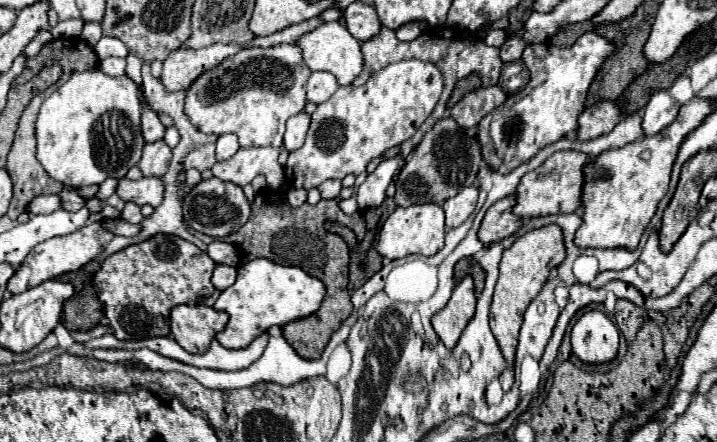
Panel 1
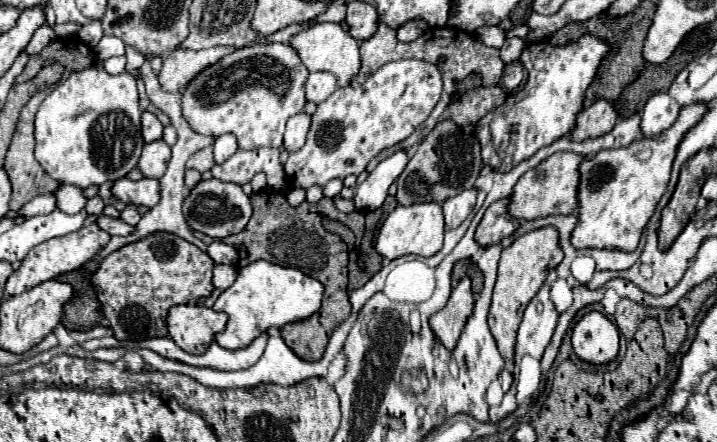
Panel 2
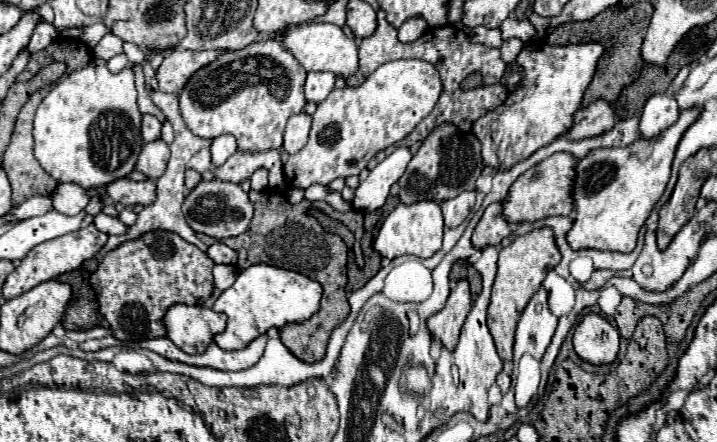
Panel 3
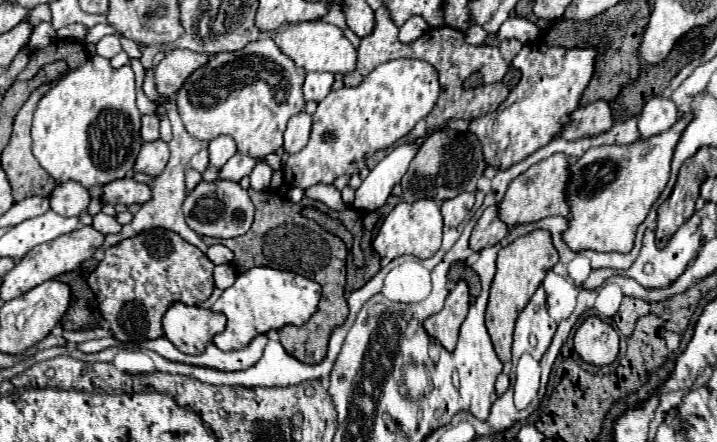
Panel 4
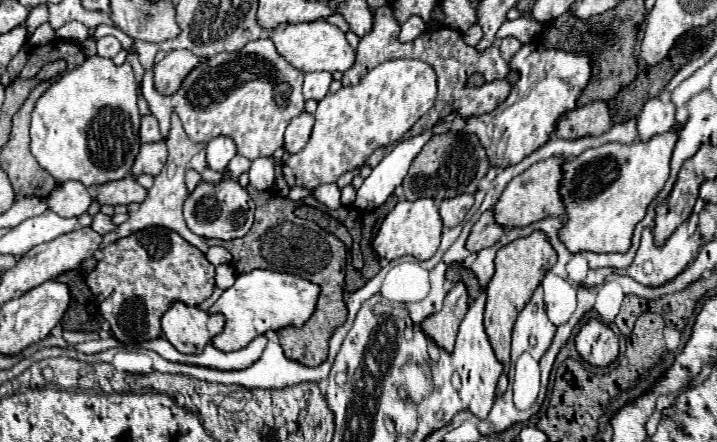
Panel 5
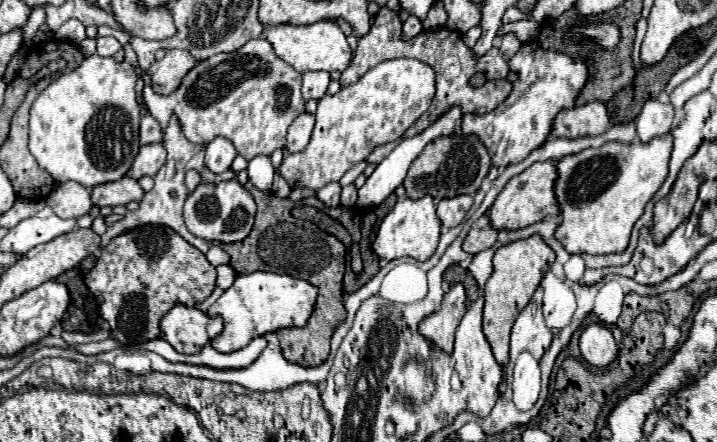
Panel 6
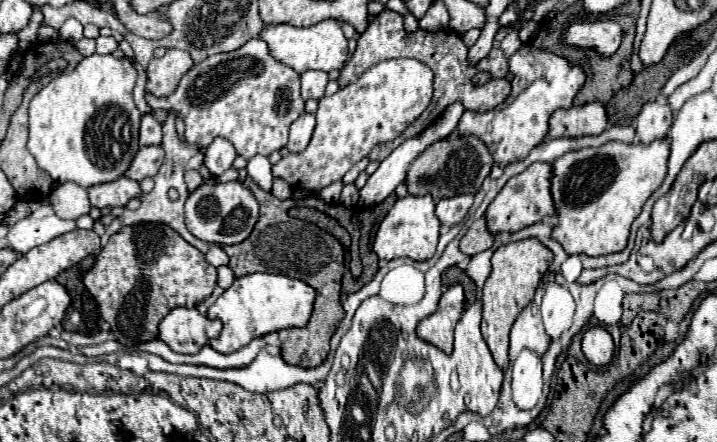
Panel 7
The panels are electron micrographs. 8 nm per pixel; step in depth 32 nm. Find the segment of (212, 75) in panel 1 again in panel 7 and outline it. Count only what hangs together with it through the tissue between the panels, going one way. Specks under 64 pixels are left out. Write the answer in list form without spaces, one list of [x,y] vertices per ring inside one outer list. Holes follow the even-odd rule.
[[[256,38],[248,44],[240,46],[234,52],[208,56],[208,60],[194,64],[180,80],[178,88],[168,98],[156,98],[146,94],[148,104],[154,108],[154,116],[166,116],[166,112],[172,108],[176,110],[186,124],[186,140],[196,146],[210,146],[216,136],[222,136],[230,140],[240,156],[246,160],[262,154],[268,156],[274,150],[280,150],[288,142],[288,128],[290,124],[304,114],[304,100],[300,96],[300,74],[292,72],[292,68],[284,64],[276,64],[272,56],[268,56],[268,46],[264,40]]]

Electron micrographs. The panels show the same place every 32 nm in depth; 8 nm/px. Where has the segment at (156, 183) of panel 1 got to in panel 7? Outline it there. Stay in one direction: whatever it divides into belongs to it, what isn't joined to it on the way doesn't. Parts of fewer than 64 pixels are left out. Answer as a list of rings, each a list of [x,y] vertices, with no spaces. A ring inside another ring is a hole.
[[[122,176],[114,182],[96,184],[88,188],[88,196],[90,196],[90,204],[96,208],[106,208],[106,206],[116,208],[116,206],[126,206],[130,198],[140,196],[140,186],[138,182]]]

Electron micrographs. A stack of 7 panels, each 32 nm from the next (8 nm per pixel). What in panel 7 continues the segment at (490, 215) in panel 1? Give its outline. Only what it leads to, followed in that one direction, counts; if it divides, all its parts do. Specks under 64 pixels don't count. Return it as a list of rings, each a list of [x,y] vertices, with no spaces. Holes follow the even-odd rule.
[[[480,218],[462,236],[460,252],[464,252],[466,256],[474,256],[474,254],[480,254],[480,252],[488,250],[492,246],[492,242],[494,242],[494,236],[486,230],[484,218]]]

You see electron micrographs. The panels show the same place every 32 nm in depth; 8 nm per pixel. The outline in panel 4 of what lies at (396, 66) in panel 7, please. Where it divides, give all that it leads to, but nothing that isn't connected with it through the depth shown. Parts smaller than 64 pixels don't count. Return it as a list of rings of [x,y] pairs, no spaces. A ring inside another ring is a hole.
[[[390,60],[376,66],[358,86],[332,90],[322,102],[318,102],[310,142],[298,154],[292,154],[282,166],[284,182],[288,186],[300,186],[306,190],[314,184],[332,184],[342,174],[358,174],[366,166],[366,158],[370,158],[376,150],[388,148],[406,136],[414,124],[432,110],[438,94],[438,74],[432,64],[424,60]]]

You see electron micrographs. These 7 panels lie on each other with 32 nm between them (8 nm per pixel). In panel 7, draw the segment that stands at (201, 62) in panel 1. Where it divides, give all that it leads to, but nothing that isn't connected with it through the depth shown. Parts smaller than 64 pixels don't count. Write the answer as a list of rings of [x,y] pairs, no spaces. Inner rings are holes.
[[[170,48],[170,50],[166,50],[166,54],[162,58],[150,60],[150,64],[146,68],[146,74],[148,74],[146,90],[156,98],[170,96],[174,92],[174,88],[178,86],[180,78],[190,68],[192,68],[192,58],[188,56],[188,52]]]

